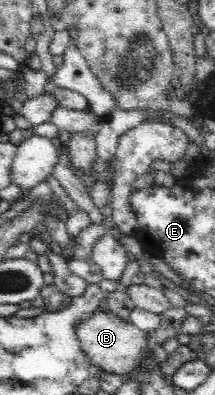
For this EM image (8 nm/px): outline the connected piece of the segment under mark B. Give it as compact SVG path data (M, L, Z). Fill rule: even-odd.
M95 311L92 317L77 325L76 333L91 363L100 370L124 379L139 373L142 362L149 354L147 333L139 330L130 320L123 320L108 311Z

